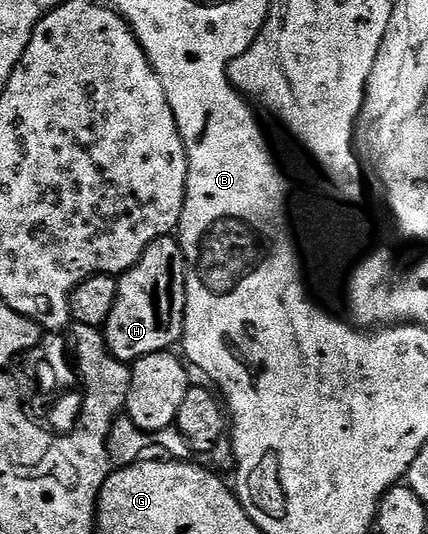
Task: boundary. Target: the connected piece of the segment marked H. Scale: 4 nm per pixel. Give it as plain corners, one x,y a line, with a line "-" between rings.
175,235
159,236
138,258
138,262
118,280
118,298
114,298
114,310
103,326
104,340
108,351
125,362
134,362
146,354
158,354
175,349
184,339
184,281
186,279
186,261

